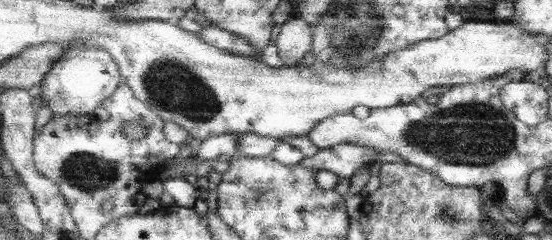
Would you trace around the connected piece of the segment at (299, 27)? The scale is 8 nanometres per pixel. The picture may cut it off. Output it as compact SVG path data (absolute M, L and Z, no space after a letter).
M293 16L283 24L277 45L287 66L294 67L306 58L308 52L313 52L313 26L305 18Z

